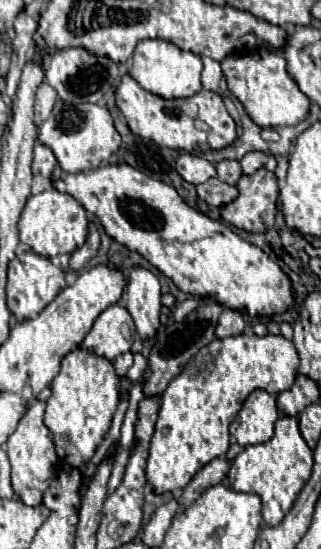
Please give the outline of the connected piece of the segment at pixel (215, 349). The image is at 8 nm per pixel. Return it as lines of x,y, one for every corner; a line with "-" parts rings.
238,335
214,339
202,347
162,393
146,463
146,481
154,493
184,489
206,463
226,455
230,445
228,427
244,399
254,389
264,389
270,395
286,391
294,383
296,373
298,353
294,343
282,335

